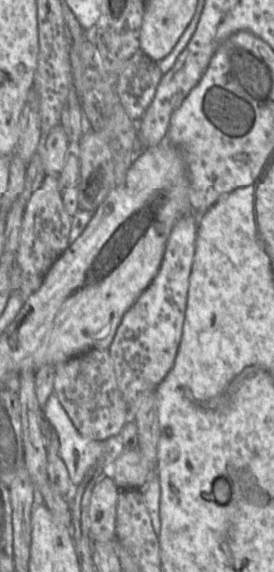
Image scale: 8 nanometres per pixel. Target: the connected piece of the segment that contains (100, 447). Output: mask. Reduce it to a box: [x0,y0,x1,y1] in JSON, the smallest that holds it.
[43,392,124,486]

